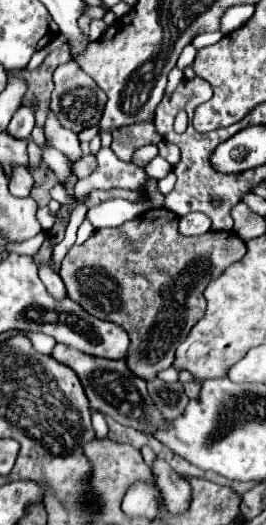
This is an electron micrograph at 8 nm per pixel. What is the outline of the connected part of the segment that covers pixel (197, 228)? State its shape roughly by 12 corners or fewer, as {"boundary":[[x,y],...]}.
{"boundary":[[205,213],[179,217],[181,235],[203,235],[209,231]]}

